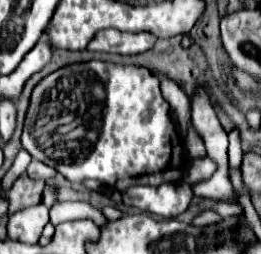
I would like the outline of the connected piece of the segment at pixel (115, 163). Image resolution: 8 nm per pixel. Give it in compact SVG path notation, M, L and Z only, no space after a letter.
M87 61L47 75L33 89L21 143L33 159L57 169L73 185L95 179L125 191L133 185L177 183L185 173L171 105L159 91L159 79L137 65Z

